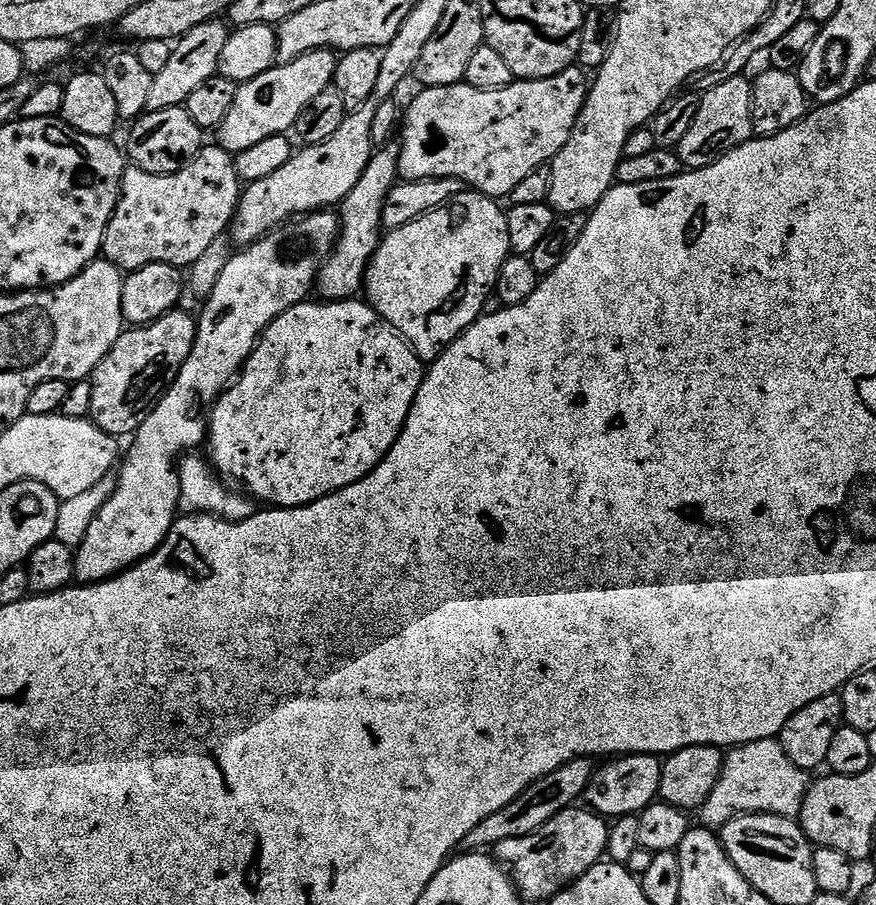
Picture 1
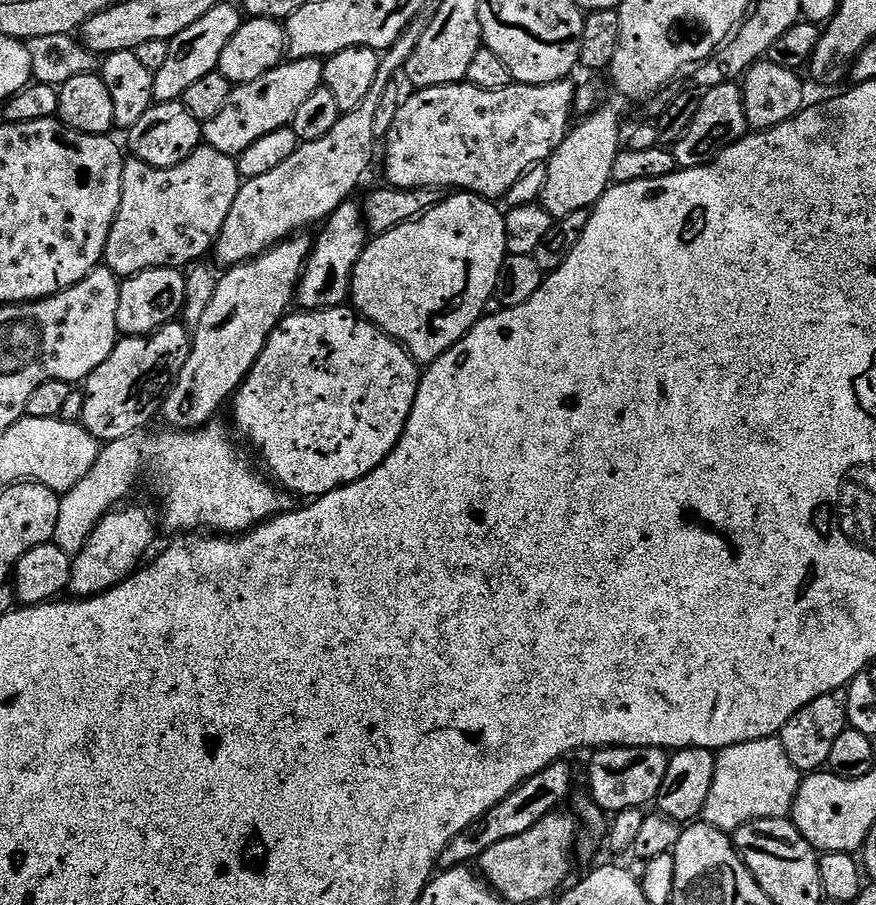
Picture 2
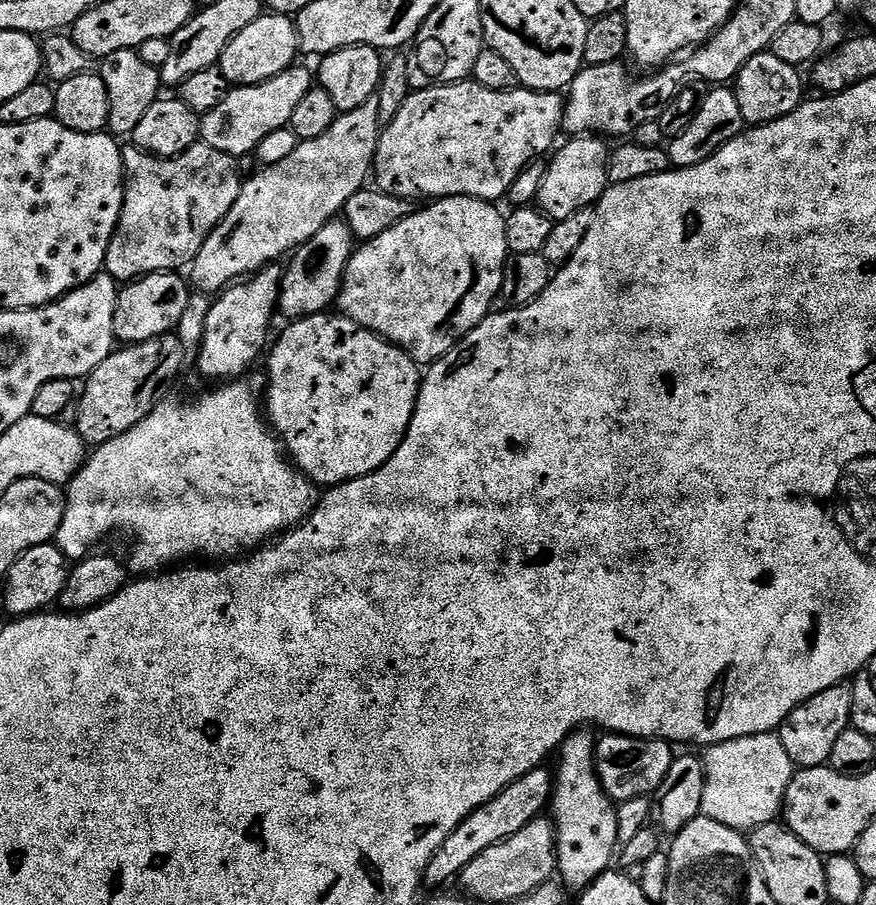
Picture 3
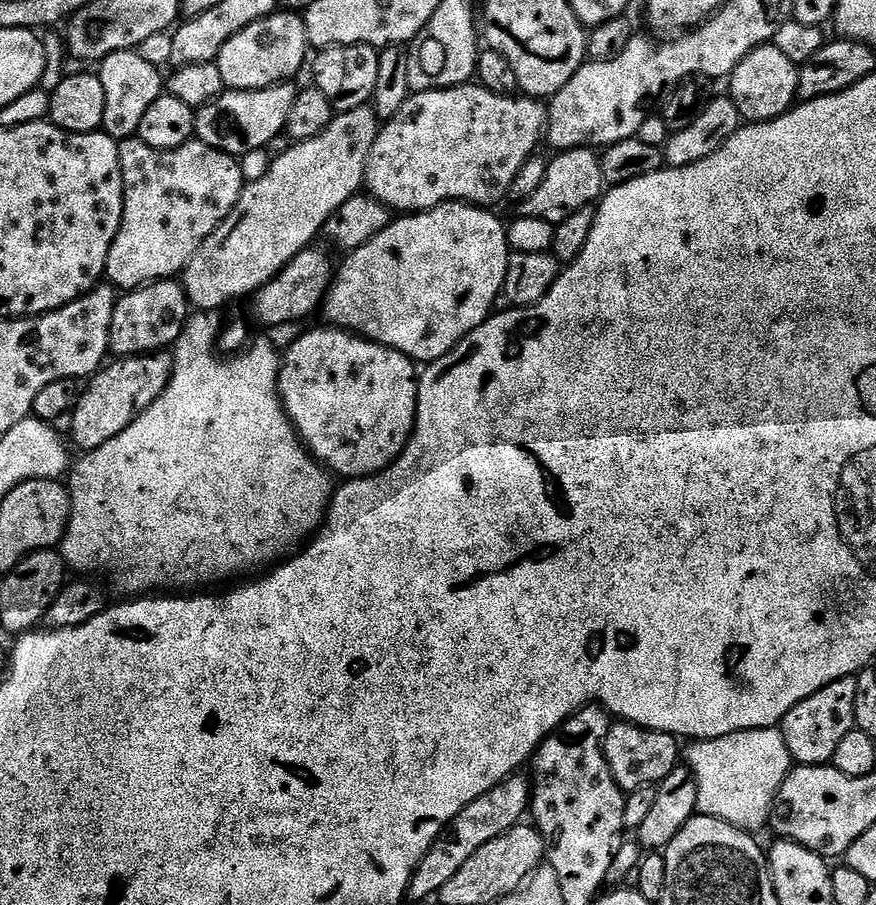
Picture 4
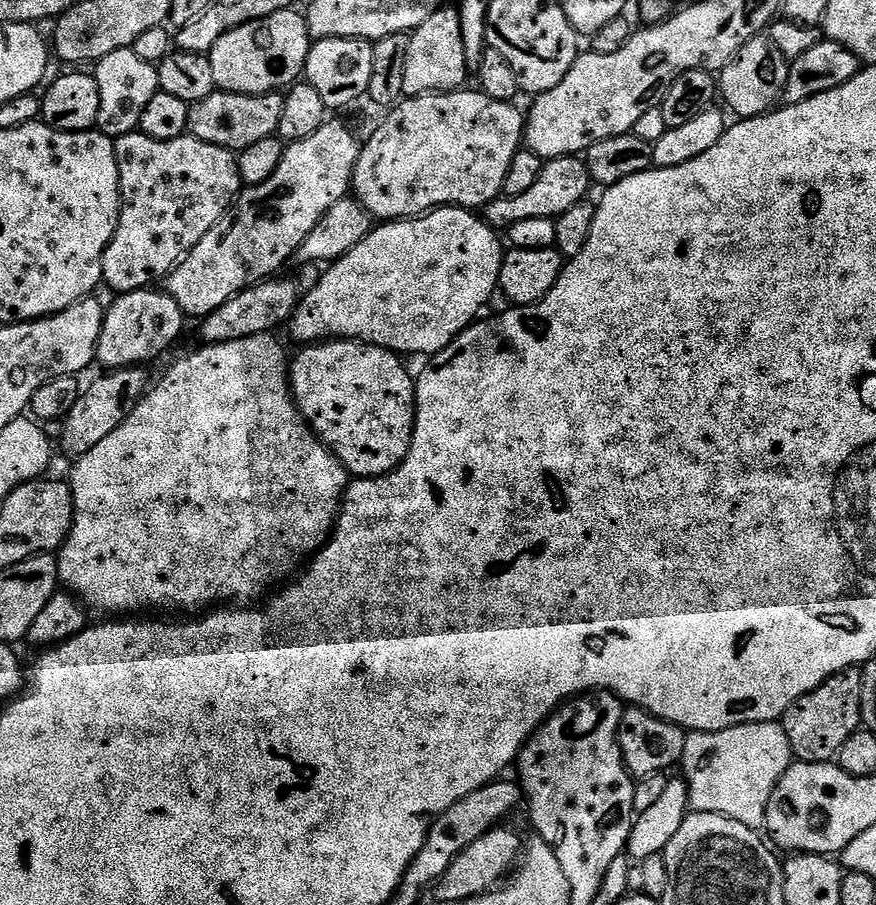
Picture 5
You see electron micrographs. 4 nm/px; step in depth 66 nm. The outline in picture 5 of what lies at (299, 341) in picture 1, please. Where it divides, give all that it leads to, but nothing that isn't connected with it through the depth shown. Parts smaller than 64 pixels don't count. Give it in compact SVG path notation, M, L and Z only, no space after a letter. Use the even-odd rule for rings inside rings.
M330 340L309 344L290 360L290 391L304 419L320 441L356 478L385 476L406 458L416 425L416 381L404 369L399 355L373 344L354 340Z

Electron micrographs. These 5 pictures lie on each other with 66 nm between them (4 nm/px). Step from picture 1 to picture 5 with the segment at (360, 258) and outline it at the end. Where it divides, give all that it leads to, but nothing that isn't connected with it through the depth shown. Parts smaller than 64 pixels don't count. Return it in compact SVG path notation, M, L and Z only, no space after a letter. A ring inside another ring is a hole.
M269 278L261 280L259 284L251 284L246 290L230 298L230 302L218 306L218 310L203 317L201 324L204 325L200 328L201 334L204 335L203 343L234 342L238 338L250 338L263 332L275 333L279 324L287 325L302 299L302 292L301 289L296 289L294 281L280 279Z

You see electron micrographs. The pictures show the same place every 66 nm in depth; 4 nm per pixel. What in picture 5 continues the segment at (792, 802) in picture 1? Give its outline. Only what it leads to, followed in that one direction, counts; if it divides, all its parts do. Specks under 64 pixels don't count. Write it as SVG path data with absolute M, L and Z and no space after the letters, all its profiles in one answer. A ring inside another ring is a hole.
M783 723L739 724L721 732L688 732L687 738L682 778L688 783L691 811L722 814L747 828L763 829L772 792L794 763Z

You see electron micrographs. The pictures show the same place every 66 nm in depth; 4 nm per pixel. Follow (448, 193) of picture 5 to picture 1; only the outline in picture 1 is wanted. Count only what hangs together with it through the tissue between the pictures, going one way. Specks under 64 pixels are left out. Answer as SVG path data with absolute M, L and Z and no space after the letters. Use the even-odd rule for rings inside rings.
M573 66L550 78L517 79L502 90L474 90L474 86L463 82L445 88L424 88L413 98L408 112L406 108L402 116L402 127L398 132L400 176L406 180L454 178L464 181L469 189L482 192L485 196L511 197L514 186L518 186L522 178L551 165L558 150L566 146L580 111L584 109L589 87L589 73L579 66Z

